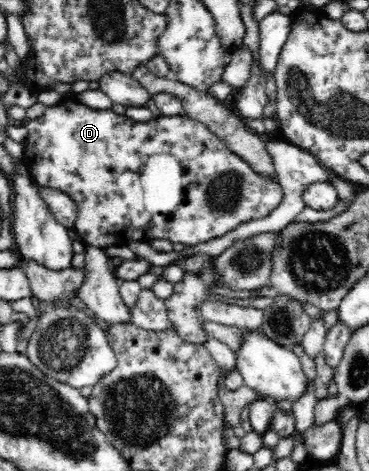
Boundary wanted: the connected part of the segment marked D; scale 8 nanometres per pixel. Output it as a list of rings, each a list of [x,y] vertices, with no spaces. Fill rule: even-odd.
[[[73,97],[46,108],[42,116],[27,119],[24,161],[43,188],[68,194],[78,206],[75,231],[85,245],[101,249],[132,242],[169,240],[188,247],[221,238],[241,224],[263,220],[285,198],[279,179],[261,174],[227,149],[223,139],[206,124],[187,115],[155,115],[145,122],[131,120],[113,109],[91,108]]]

